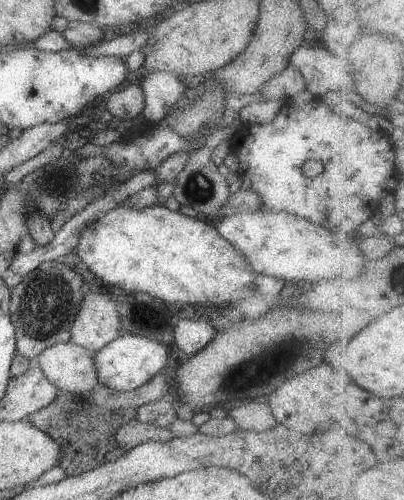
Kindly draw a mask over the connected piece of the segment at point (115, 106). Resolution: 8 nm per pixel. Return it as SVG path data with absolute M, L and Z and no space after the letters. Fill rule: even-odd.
M128 85L117 92L110 92L104 97L105 110L119 120L130 121L137 114L144 112L144 94L139 85Z

